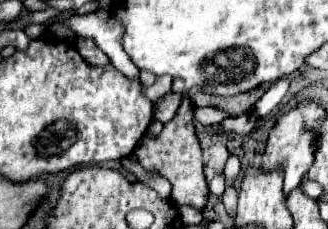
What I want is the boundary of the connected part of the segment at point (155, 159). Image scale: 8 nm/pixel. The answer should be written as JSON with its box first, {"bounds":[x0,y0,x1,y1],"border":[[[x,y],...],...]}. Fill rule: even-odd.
{"bounds":[134,96,208,210],"border":[[[186,96],[182,100],[182,106],[180,106],[178,114],[174,116],[174,120],[164,124],[164,130],[160,132],[160,136],[154,138],[154,140],[142,138],[138,148],[134,150],[134,154],[138,156],[140,164],[146,170],[156,168],[164,178],[170,180],[170,184],[172,184],[172,202],[176,202],[178,206],[188,204],[188,206],[192,206],[196,210],[206,208],[208,184],[206,184],[204,170],[202,170],[202,148],[200,148],[196,132],[194,132],[192,104],[190,104],[190,100]]]}

